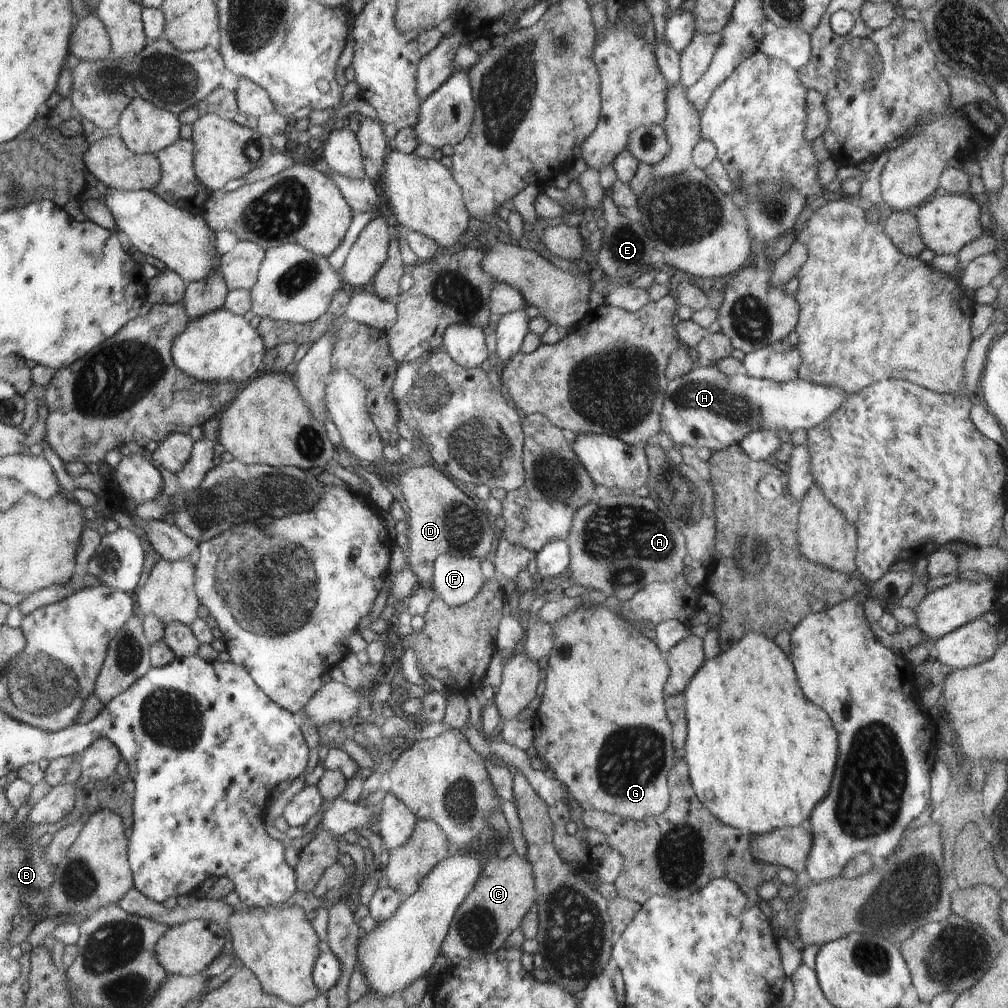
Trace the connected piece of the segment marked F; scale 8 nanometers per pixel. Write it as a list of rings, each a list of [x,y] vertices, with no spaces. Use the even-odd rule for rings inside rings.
[[[441,554],[433,564],[430,587],[449,607],[470,602],[483,587],[486,578],[480,570],[481,560]]]

